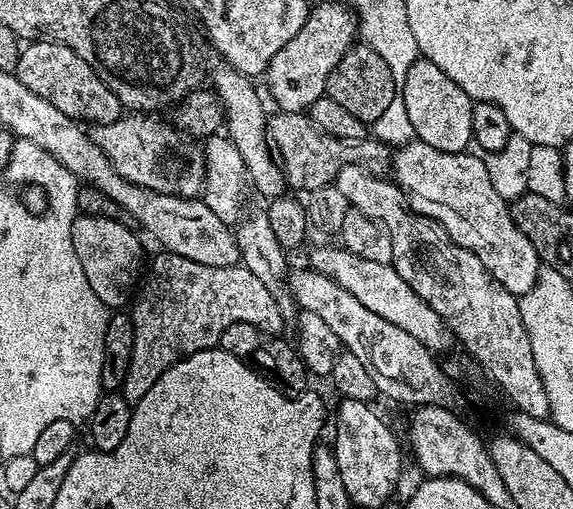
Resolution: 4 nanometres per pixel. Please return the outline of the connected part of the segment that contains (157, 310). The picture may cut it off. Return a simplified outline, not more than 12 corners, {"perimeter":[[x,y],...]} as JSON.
{"perimeter":[[158,251],[131,304],[120,395],[139,403],[235,322],[280,333],[247,268]]}

